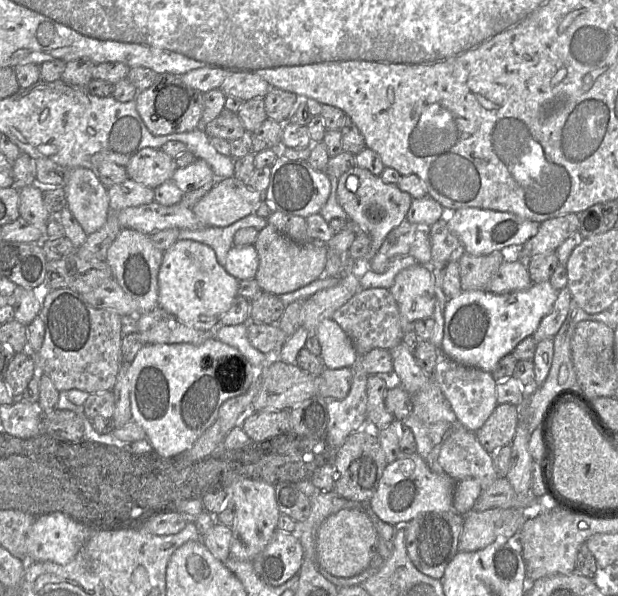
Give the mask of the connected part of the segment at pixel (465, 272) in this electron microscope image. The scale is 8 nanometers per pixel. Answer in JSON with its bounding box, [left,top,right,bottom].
[458,251,504,291]

